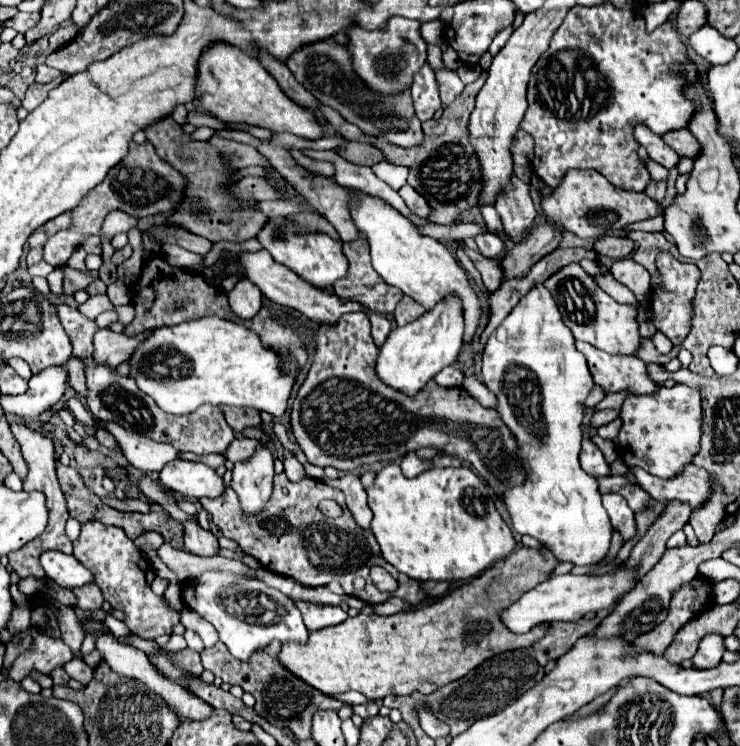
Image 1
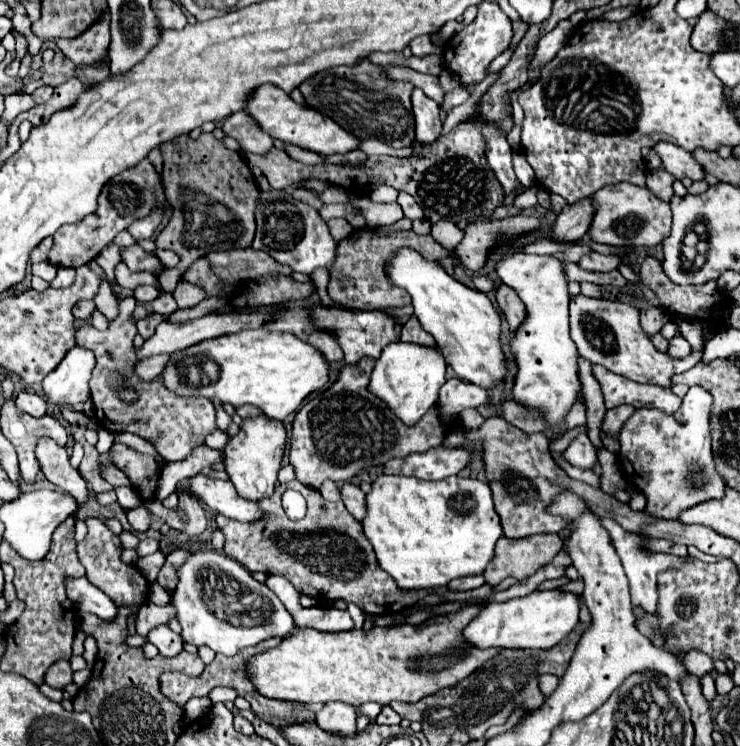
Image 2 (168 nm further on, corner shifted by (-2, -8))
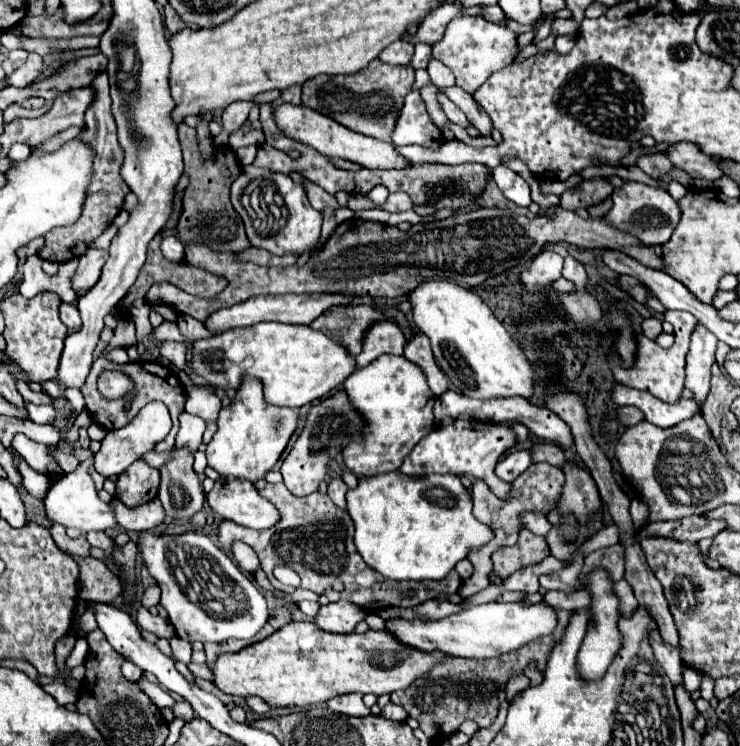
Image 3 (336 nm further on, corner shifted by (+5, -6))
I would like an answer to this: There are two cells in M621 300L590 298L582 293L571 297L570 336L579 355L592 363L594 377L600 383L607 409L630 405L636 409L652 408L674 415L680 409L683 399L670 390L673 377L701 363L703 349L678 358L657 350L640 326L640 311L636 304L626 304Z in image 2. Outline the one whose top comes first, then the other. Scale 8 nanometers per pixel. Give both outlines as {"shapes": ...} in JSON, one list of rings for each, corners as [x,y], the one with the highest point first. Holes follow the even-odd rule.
{"shapes":[[[[582,293],[571,297],[569,329],[579,355],[592,365],[602,365],[610,372],[625,376],[634,383],[652,384],[661,388],[670,388],[674,376],[681,375],[701,363],[703,349],[691,351],[688,356],[678,358],[657,350],[640,326],[640,311],[636,304],[626,304],[620,302],[621,300],[590,298]]],[[[598,364],[593,365],[592,370],[600,383],[607,409],[630,405],[636,409],[652,408],[667,415],[674,415],[682,405],[683,399],[673,394],[671,388],[634,383]]]]}

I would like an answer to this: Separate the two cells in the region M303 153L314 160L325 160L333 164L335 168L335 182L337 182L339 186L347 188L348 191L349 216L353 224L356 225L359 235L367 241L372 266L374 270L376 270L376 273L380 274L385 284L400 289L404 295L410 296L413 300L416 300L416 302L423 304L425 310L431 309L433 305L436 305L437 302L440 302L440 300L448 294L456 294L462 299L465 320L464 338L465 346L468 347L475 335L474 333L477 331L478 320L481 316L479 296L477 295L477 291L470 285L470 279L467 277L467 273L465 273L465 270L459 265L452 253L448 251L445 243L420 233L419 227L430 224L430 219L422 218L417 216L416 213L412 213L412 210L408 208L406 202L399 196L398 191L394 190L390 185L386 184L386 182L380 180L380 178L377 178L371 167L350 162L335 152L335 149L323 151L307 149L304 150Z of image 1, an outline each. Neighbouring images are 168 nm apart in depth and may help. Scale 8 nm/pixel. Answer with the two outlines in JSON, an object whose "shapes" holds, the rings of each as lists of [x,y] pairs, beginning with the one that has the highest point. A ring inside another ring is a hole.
{"shapes":[[[[307,149],[303,153],[314,160],[325,160],[333,164],[335,168],[334,180],[339,186],[354,188],[373,196],[379,196],[393,208],[396,208],[403,216],[413,221],[416,226],[423,227],[431,223],[429,218],[422,218],[417,216],[416,213],[412,213],[406,202],[399,196],[398,191],[377,178],[371,167],[350,162],[335,152],[335,149],[323,151]]],[[[347,188],[347,191],[349,195],[349,216],[353,224],[356,225],[359,235],[365,238],[367,245],[369,245],[371,263],[376,273],[380,274],[385,284],[395,286],[404,295],[410,296],[416,302],[423,304],[425,310],[431,309],[433,305],[436,305],[437,302],[440,302],[448,294],[456,294],[461,298],[464,308],[465,346],[468,347],[475,335],[474,333],[477,331],[478,320],[481,316],[481,305],[478,300],[477,291],[469,283],[470,279],[467,277],[467,273],[459,265],[452,253],[448,251],[445,243],[420,233],[419,226],[416,226],[413,221],[403,216],[396,208],[393,208],[392,205],[388,204],[386,200],[379,198],[379,196],[373,196],[354,188]]]]}

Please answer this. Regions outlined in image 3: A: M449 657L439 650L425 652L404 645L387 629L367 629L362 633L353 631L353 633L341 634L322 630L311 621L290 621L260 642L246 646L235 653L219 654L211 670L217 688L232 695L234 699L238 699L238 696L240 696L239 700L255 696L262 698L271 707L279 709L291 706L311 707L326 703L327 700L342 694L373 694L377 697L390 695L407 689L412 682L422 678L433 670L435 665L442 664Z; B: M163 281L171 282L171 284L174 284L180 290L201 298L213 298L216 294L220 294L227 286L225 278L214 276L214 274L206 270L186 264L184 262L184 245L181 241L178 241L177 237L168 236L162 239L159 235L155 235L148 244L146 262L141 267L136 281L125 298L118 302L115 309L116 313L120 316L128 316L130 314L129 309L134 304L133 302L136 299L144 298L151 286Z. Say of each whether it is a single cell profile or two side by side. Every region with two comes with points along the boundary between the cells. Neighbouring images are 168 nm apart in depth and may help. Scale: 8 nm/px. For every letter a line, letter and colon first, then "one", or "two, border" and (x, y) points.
A: one
B: two, border (162, 239), (159, 243), (162, 254), (171, 261), (183, 261)

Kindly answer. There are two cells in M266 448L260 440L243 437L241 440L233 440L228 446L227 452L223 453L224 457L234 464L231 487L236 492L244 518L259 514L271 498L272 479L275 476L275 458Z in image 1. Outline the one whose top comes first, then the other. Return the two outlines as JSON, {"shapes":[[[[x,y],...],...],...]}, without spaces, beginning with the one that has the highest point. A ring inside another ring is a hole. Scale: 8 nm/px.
{"shapes":[[[[243,437],[241,440],[235,439],[228,446],[227,452],[223,453],[224,457],[228,459],[232,464],[242,463],[245,460],[249,460],[256,450],[263,445],[260,440]]],[[[265,445],[256,450],[249,460],[234,464],[231,487],[236,492],[243,517],[254,517],[267,504],[272,494],[275,458]]]]}

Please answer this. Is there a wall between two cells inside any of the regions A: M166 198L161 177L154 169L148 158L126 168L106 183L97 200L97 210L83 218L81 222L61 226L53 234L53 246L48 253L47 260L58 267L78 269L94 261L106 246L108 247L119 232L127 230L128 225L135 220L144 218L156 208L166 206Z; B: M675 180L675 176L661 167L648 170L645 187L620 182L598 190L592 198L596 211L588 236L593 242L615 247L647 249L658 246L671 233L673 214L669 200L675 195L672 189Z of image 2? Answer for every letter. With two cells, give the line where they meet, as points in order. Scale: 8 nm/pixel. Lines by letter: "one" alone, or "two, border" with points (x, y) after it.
A: one
B: two, border (645, 187), (660, 199), (668, 202)

